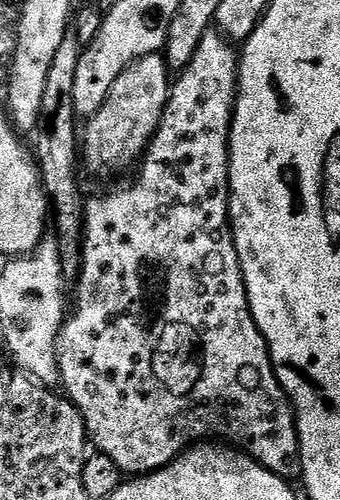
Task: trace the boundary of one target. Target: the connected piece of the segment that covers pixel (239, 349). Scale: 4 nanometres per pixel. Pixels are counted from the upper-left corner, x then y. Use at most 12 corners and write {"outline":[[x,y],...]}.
{"outline":[[203,35],[133,186],[84,202],[64,396],[125,475],[297,418],[229,224]]}

